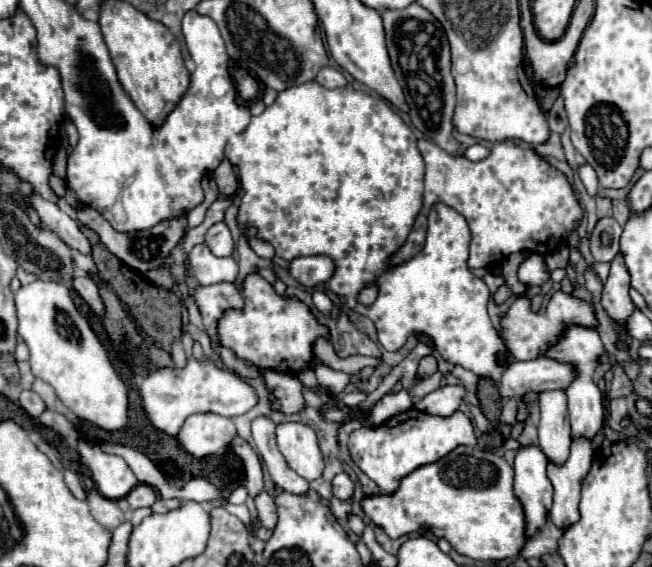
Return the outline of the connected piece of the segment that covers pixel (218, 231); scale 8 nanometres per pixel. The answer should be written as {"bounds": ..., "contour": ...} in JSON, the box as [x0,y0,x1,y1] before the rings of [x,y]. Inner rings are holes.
{"bounds":[205,222,233,256],"contour":[[[217,222],[209,228],[205,236],[205,244],[211,248],[215,256],[231,256],[233,254],[233,238],[225,222]]]}

